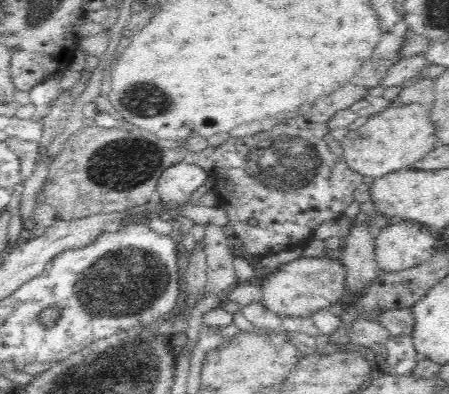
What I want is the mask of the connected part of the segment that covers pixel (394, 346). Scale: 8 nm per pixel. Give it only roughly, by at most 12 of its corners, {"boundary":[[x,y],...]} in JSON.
{"boundary":[[391,335],[386,374],[411,374],[421,358],[412,336]]}

